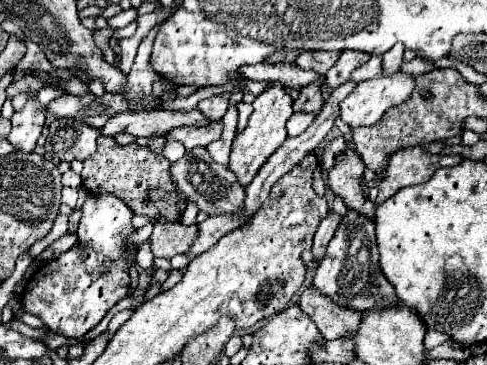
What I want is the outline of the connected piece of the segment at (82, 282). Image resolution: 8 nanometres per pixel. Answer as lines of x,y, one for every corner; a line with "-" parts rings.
88,196
82,206
82,218
78,228
80,244
44,264
27,283
22,294
22,306
26,312
40,316
48,330
66,338
82,338
106,312
126,298
130,276
128,276
128,254
122,246
128,244
128,236
134,234
130,218
134,212
116,196

